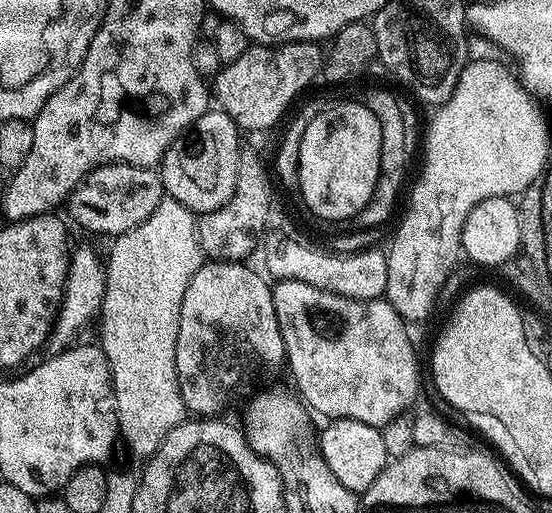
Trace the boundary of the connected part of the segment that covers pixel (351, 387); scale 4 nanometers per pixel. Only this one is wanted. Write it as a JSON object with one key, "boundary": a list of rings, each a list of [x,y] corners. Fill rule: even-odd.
{"boundary":[[[278,281],[277,284],[273,286],[273,291],[274,306],[276,307],[276,323],[280,323],[280,335],[282,336],[284,347],[286,348],[286,356],[284,358],[285,364],[290,364],[290,373],[294,376],[295,387],[293,386],[293,388],[297,390],[301,400],[305,402],[315,414],[317,414],[316,412],[323,413],[323,418],[326,419],[333,419],[335,417],[360,419],[360,423],[368,423],[369,425],[381,427],[387,425],[394,417],[403,416],[403,414],[419,400],[418,357],[414,354],[414,345],[410,342],[409,335],[406,334],[406,329],[408,329],[407,322],[403,321],[401,315],[390,306],[389,301],[385,299],[357,301],[351,297],[329,293],[320,287],[312,287],[308,283],[300,283],[299,281]]]}

